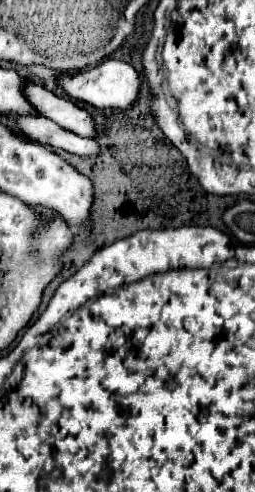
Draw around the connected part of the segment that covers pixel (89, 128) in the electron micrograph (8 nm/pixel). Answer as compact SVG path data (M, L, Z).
M29 82L27 84L27 98L33 102L35 110L39 110L49 120L57 122L59 126L87 138L95 138L95 120L89 116L87 110L79 108L75 102L65 100L49 92L47 88Z

